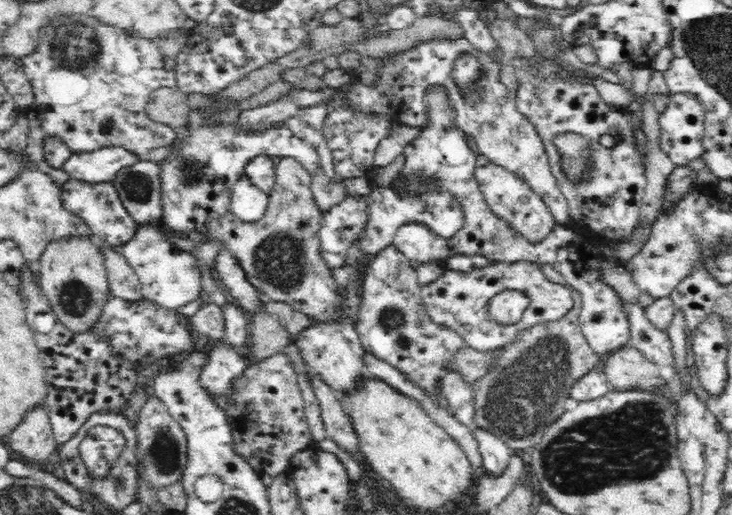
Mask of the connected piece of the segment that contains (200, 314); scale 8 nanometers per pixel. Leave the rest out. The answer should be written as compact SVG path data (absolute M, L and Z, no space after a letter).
M204 304L190 317L190 325L196 335L202 335L207 341L225 339L226 319L222 307L217 304Z

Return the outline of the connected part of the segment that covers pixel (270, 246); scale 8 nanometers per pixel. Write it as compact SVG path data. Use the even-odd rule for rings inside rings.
M293 157L281 158L275 167L275 185L269 195L269 206L266 217L258 223L246 223L233 218L231 212L208 220L200 228L190 232L191 239L200 236L205 243L218 243L222 249L228 250L238 267L242 269L246 280L258 289L258 292L274 302L286 302L294 310L308 315L312 320L330 321L338 316L338 308L342 297L339 292L337 280L334 279L333 270L328 267L326 260L322 257L321 239L319 231L323 224L322 210L313 201L310 193L312 174L297 162Z

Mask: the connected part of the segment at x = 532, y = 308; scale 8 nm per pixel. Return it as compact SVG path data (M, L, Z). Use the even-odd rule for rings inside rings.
M500 262L487 268L470 270L470 272L454 272L447 270L445 274L428 284L421 284L424 307L435 323L448 326L459 332L467 347L479 351L496 351L511 344L518 332L535 324L558 320L572 308L572 292L562 281L552 282L542 270L542 266L532 262ZM514 290L523 292L529 300L522 318L510 327L496 324L487 313L487 302L499 292Z

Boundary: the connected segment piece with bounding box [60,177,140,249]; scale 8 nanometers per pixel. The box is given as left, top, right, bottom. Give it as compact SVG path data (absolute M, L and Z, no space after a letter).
M70 178L62 188L62 202L65 209L75 216L78 216L91 230L91 234L99 242L113 245L120 249L126 242L129 242L136 235L139 224L127 212L119 194L114 186L114 180L111 182L102 182L99 184L85 183L76 178Z

